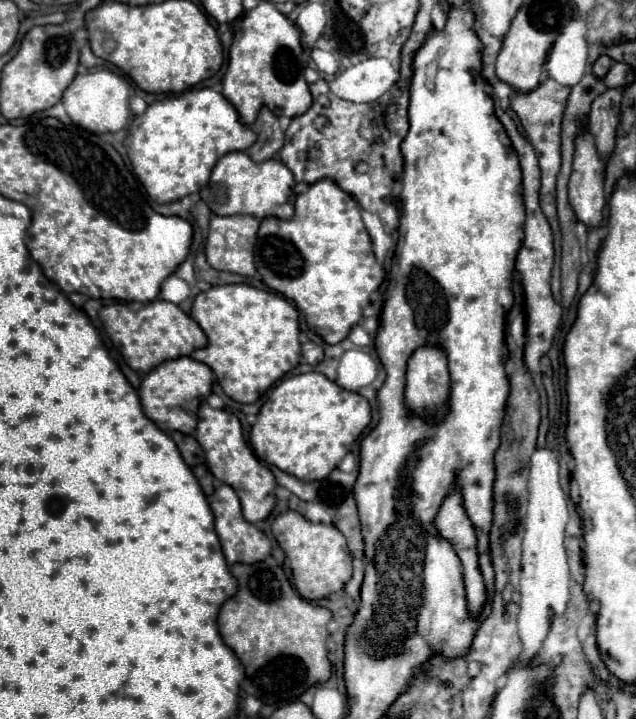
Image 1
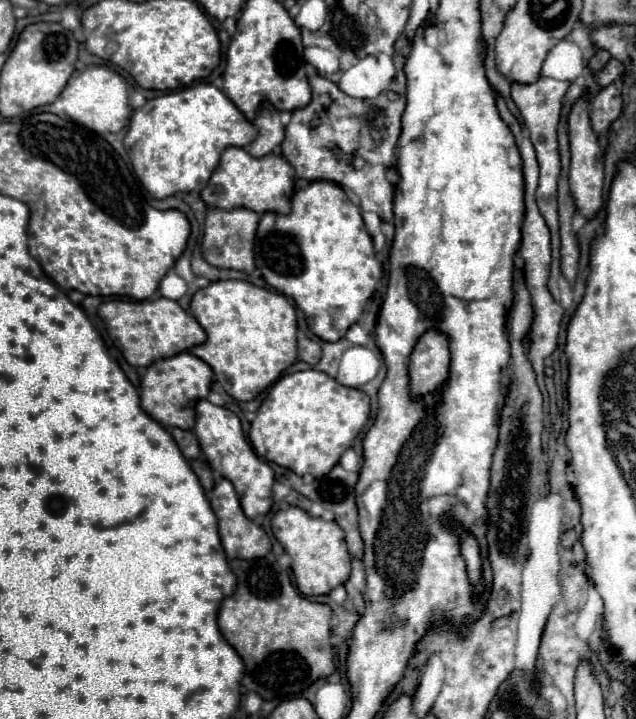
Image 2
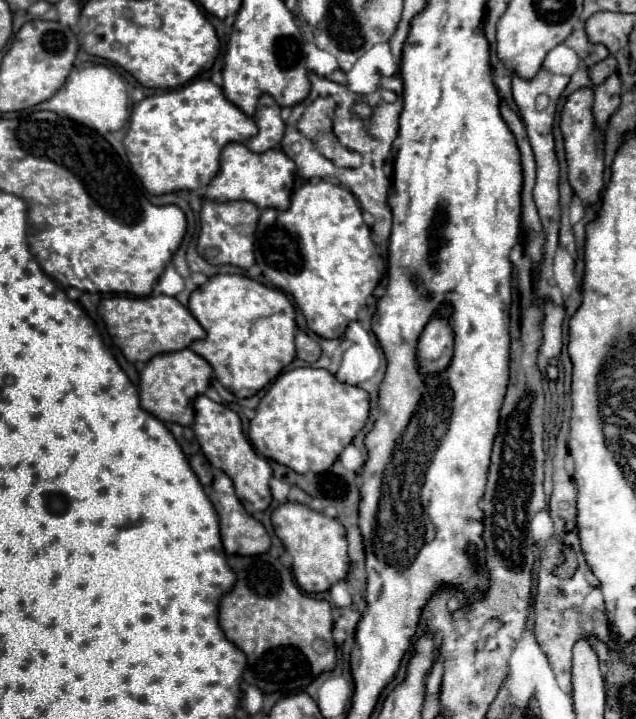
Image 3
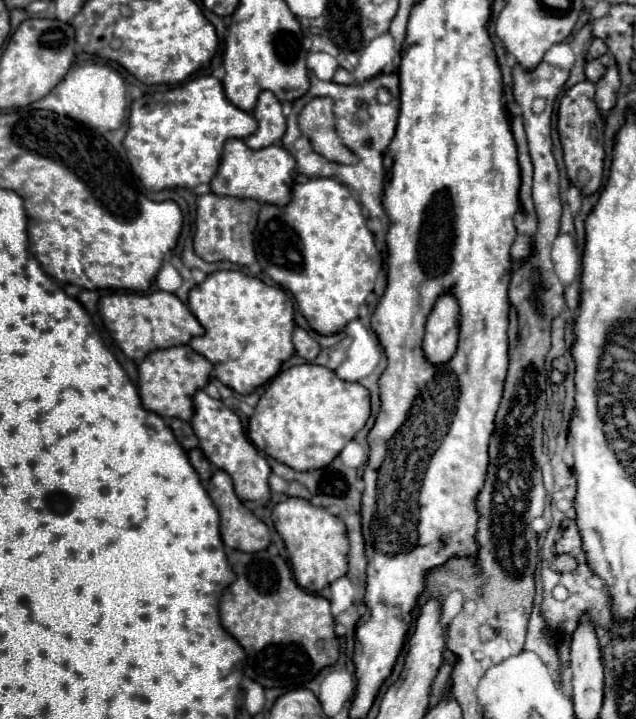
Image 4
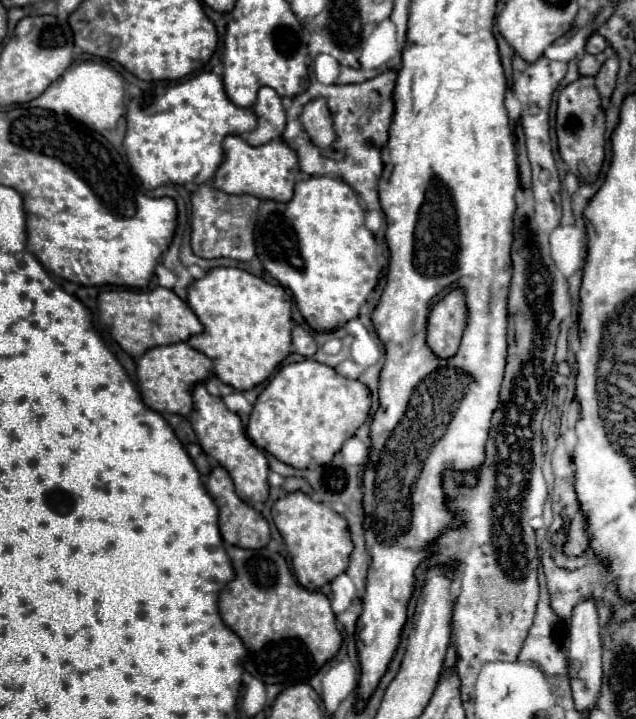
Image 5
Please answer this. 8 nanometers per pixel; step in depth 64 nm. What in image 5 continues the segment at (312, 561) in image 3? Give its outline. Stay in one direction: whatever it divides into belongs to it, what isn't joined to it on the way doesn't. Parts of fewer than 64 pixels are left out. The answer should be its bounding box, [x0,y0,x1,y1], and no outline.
[272,492,354,590]

